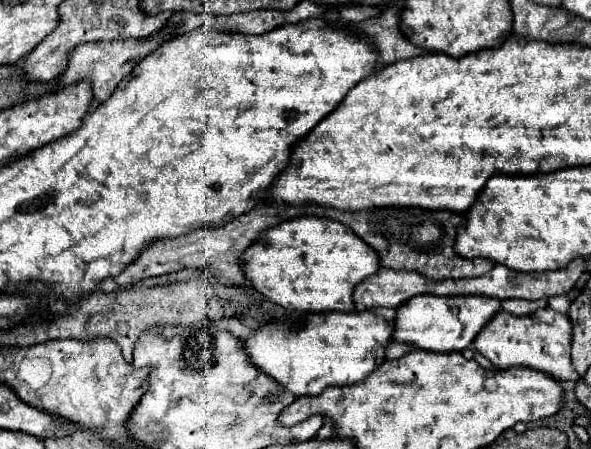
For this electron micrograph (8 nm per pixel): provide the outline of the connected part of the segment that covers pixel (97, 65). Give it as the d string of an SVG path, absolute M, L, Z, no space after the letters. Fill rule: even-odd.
M160 31L160 33L154 33L150 37L144 37L144 39L118 39L118 41L98 41L98 43L82 43L78 45L72 53L70 53L70 65L66 69L66 73L62 75L62 83L60 87L66 83L70 85L72 81L78 81L78 79L90 79L92 81L92 87L94 87L94 99L98 103L106 101L116 85L128 77L132 73L132 69L136 67L136 63L140 59L144 59L146 55L150 55L152 51L156 51L170 35L166 35L166 31Z

